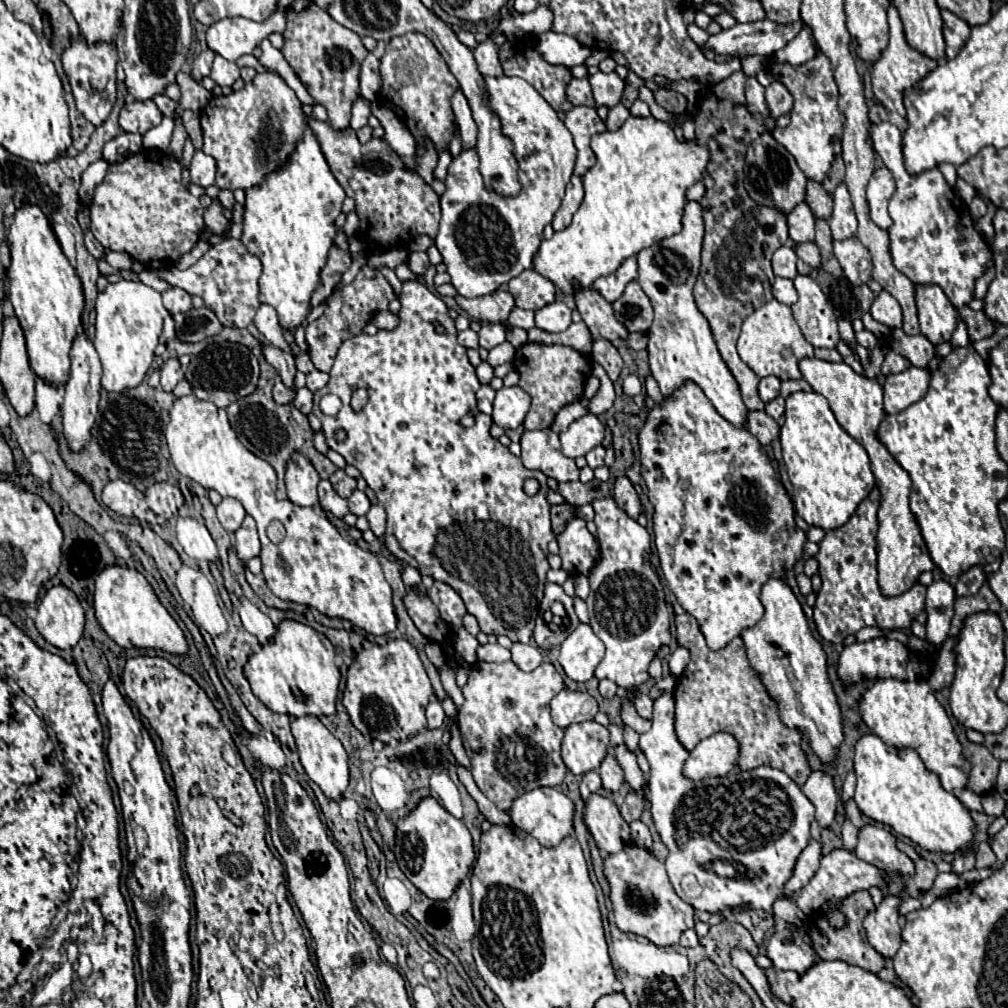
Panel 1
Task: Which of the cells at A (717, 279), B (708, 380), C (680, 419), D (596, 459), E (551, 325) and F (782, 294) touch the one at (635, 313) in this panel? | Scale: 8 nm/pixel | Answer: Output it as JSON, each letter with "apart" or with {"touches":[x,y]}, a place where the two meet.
{"A":"apart","B":{"touches":[650,303]},"C":"apart","D":"apart","E":"apart","F":"apart"}

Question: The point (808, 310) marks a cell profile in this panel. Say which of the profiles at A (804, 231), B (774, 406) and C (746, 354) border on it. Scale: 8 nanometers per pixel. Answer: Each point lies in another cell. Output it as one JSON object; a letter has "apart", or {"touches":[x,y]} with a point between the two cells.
{"A":"apart","B":"apart","C":{"touches":[800,328]}}

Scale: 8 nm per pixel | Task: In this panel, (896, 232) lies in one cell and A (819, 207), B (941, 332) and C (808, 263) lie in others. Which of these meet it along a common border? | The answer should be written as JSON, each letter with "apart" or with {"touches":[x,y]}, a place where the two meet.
{"A":"apart","B":{"touches":[942,291]},"C":"apart"}

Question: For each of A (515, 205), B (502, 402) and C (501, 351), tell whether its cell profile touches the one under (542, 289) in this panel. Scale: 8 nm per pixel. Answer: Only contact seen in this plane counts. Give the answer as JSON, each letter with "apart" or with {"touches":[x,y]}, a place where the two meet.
{"A":{"touches":[518,274]},"B":"apart","C":"apart"}

